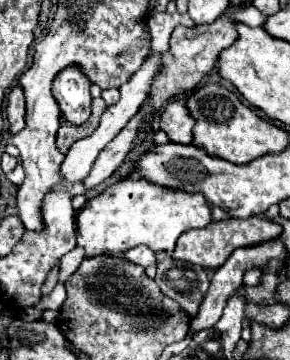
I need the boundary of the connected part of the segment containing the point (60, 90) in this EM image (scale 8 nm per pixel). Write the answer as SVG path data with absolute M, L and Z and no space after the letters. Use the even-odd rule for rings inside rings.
M68 66L56 74L52 82L52 94L60 106L62 118L80 126L90 118L90 80L80 72L78 66Z

